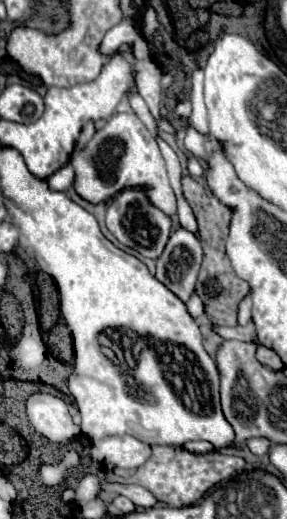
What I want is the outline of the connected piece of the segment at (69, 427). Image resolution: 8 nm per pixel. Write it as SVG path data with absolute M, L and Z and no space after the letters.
M36 393L28 397L26 413L28 413L30 425L52 443L66 445L80 435L80 427L74 425L66 409L66 403L58 397Z

